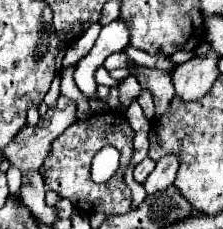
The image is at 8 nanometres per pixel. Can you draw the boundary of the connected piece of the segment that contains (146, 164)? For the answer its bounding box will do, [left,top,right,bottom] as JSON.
[133,157,155,183]

